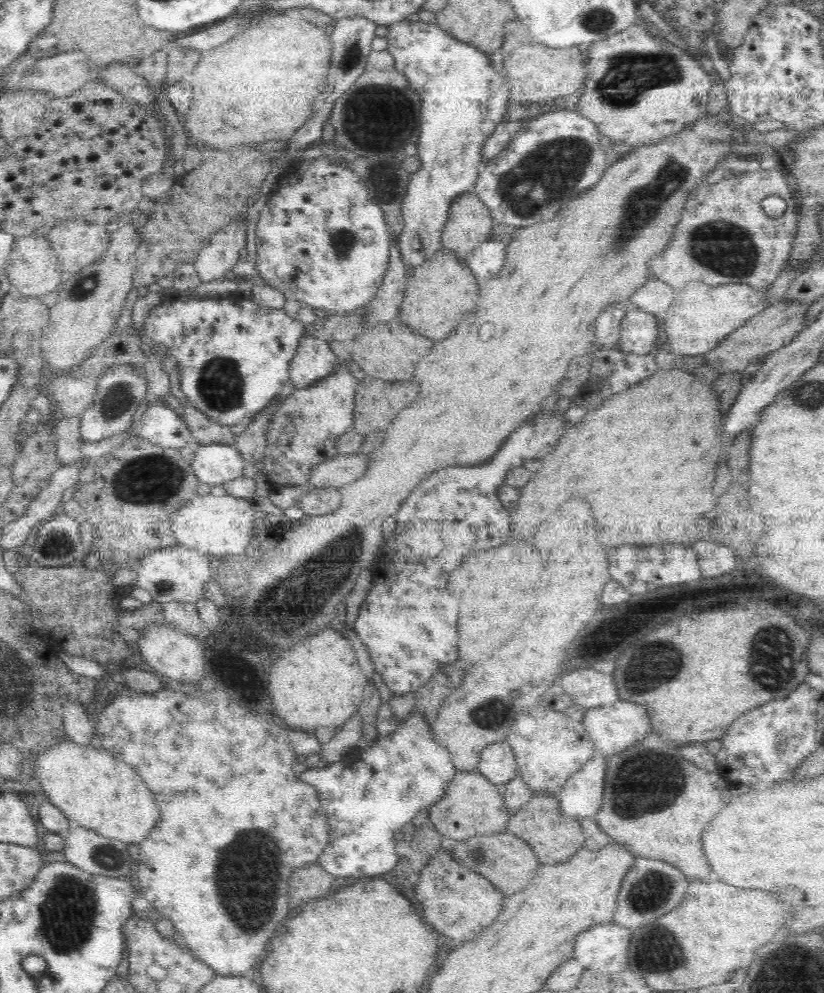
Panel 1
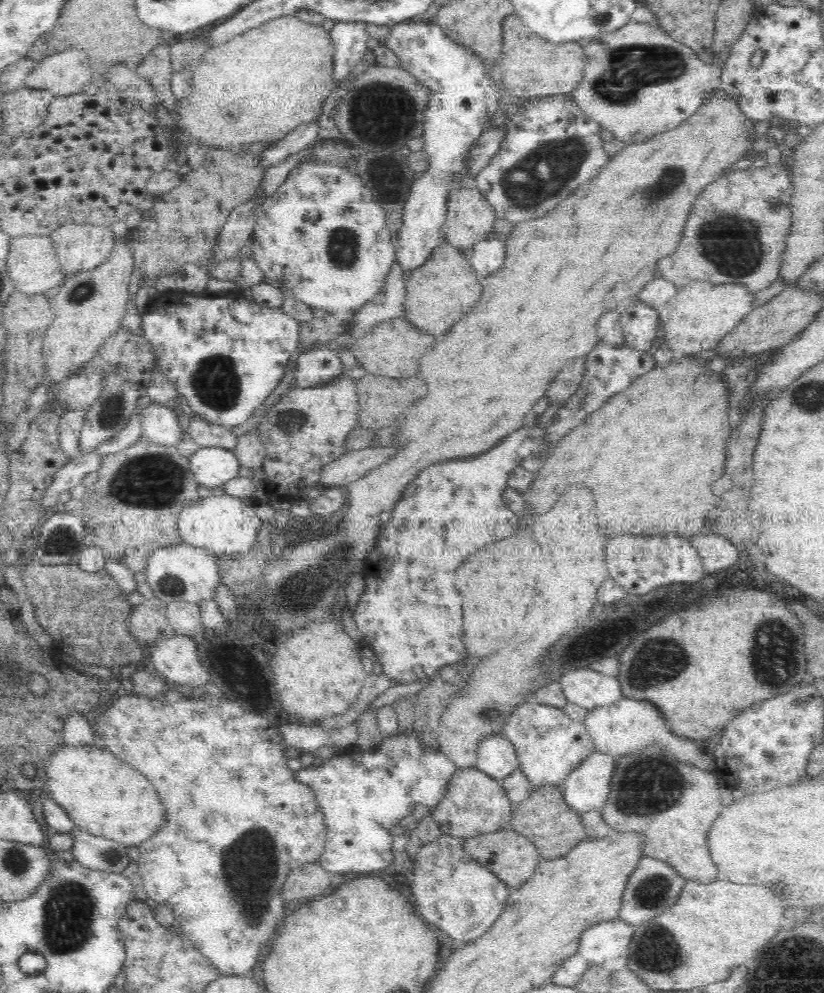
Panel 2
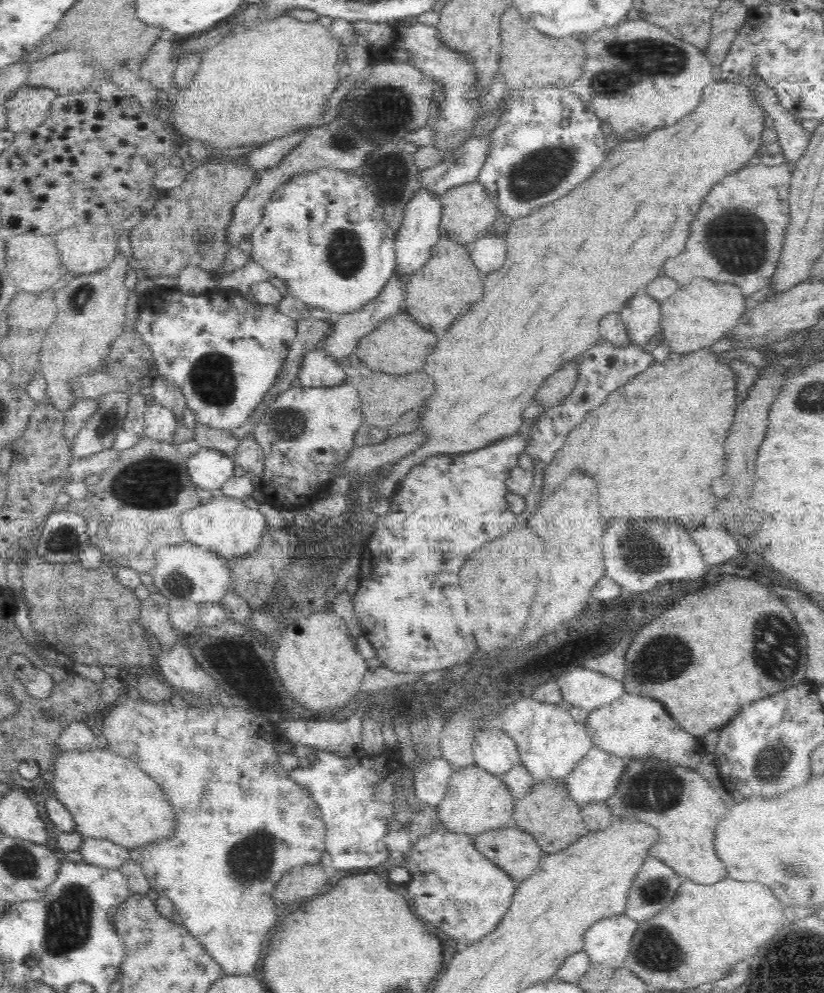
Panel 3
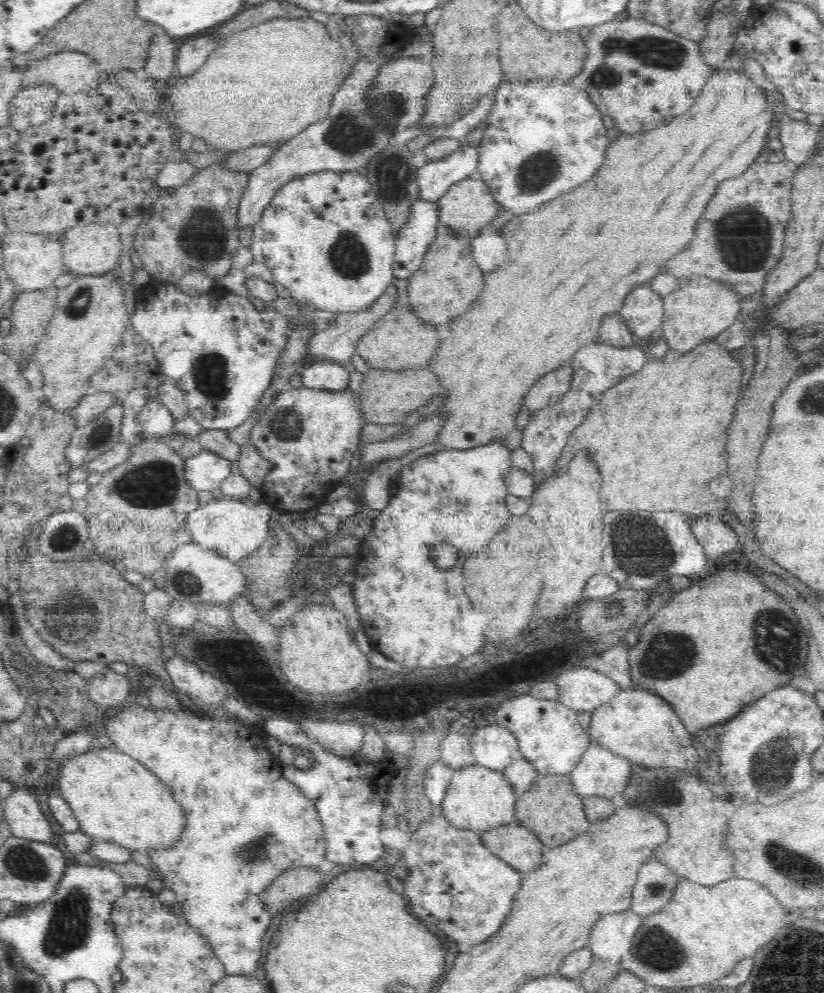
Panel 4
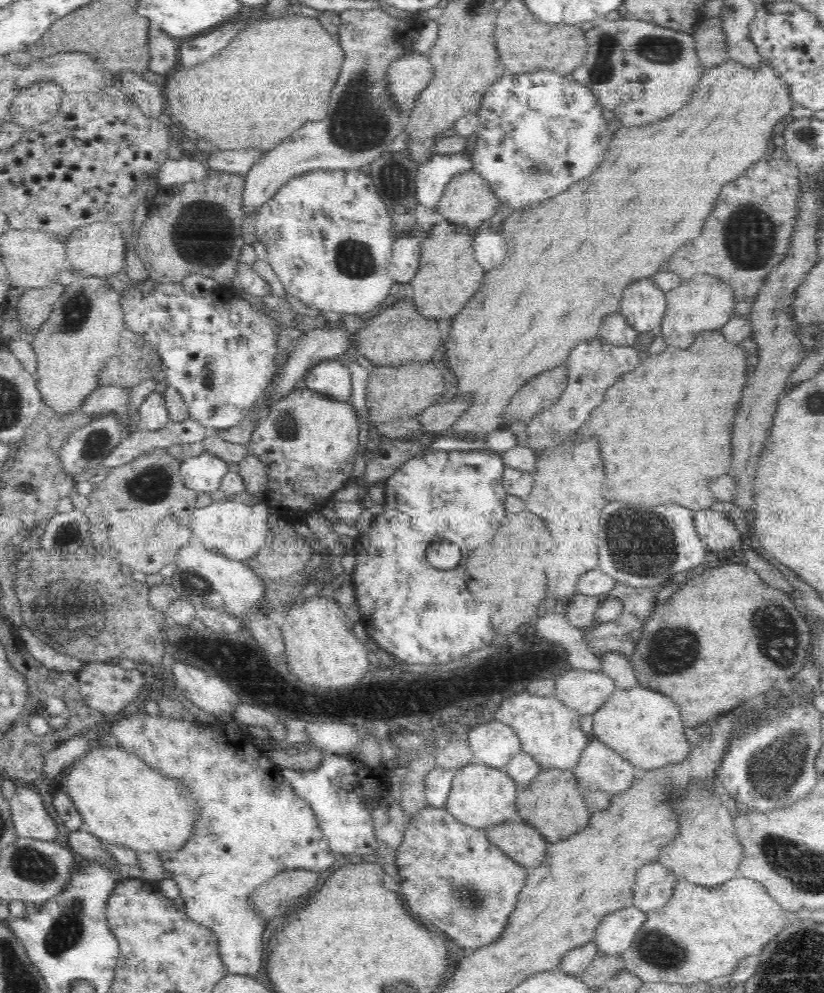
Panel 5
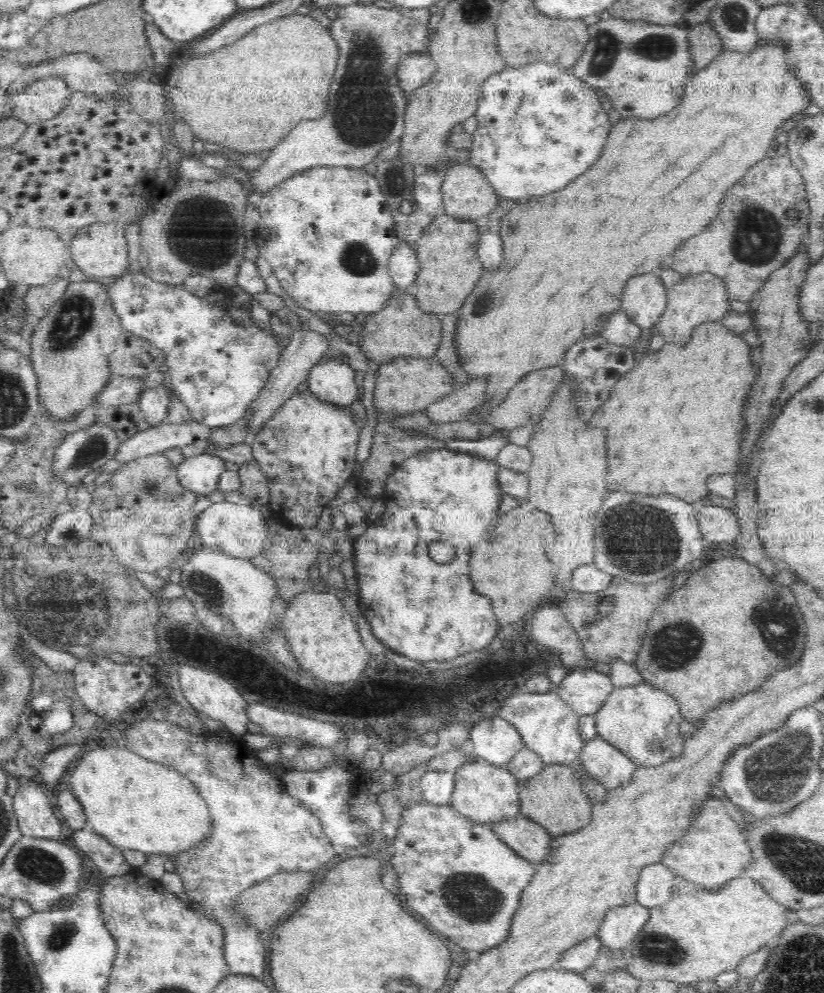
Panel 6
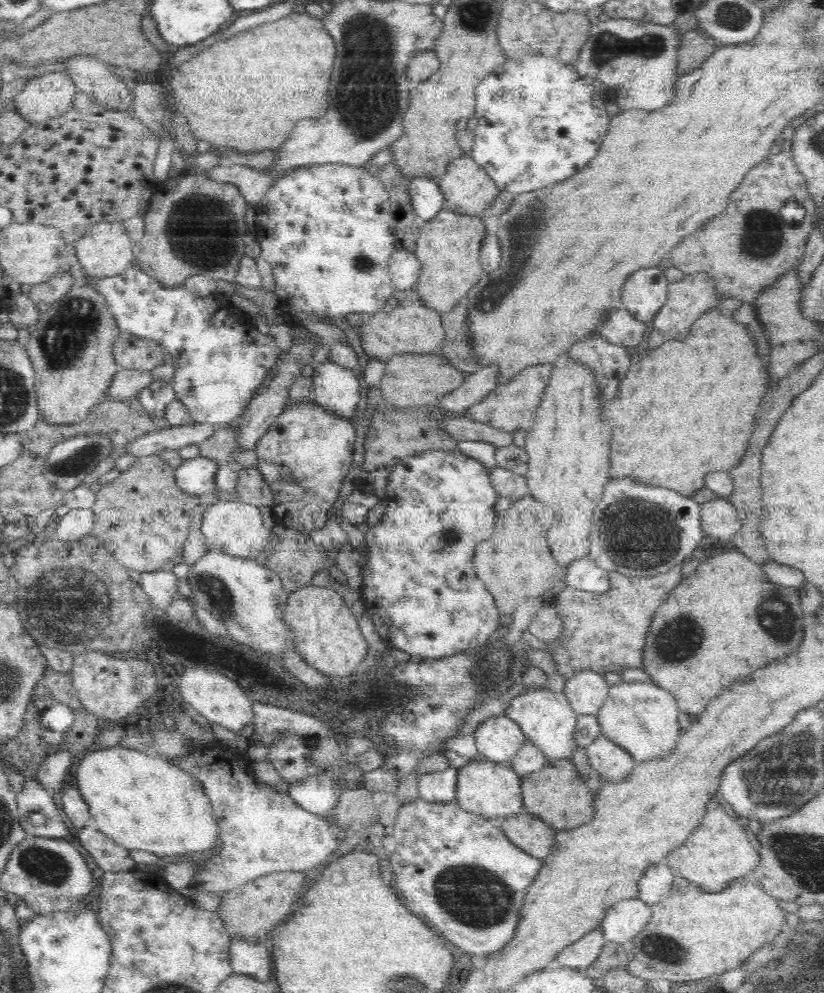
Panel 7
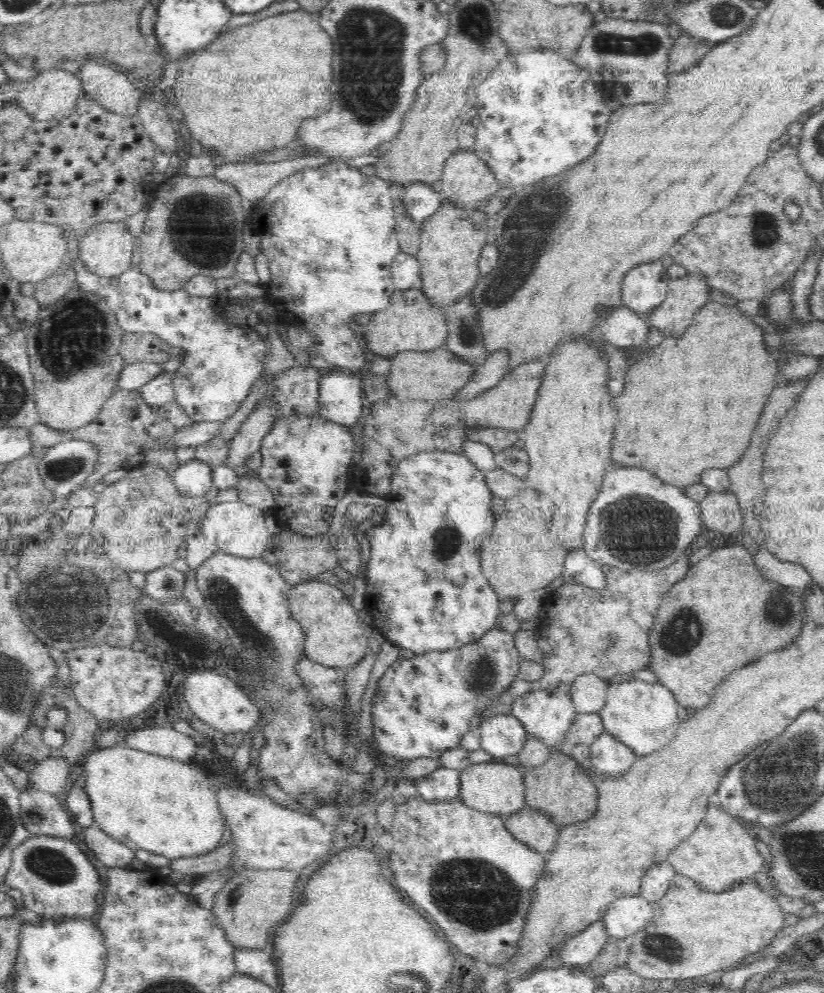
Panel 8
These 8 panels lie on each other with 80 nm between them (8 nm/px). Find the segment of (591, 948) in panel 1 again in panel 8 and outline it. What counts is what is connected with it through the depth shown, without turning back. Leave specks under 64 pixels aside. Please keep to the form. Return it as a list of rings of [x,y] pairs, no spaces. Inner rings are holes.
[[[636,894],[622,896],[611,902],[602,921],[610,937],[624,939],[642,930],[652,916],[654,912],[650,902]]]

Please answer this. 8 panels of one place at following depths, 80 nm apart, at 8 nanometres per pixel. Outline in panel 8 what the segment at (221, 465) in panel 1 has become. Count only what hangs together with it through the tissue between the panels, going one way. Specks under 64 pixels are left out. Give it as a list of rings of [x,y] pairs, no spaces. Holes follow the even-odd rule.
[[[198,459],[180,464],[172,471],[176,488],[189,497],[202,499],[209,496],[209,489],[213,489],[212,466]]]

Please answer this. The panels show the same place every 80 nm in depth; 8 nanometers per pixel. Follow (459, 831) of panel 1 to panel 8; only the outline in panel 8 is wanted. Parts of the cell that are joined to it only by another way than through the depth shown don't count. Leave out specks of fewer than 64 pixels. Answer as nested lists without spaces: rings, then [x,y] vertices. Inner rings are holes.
[[[502,762],[470,765],[461,770],[458,798],[466,806],[479,812],[510,816],[526,805],[523,776],[524,771],[519,766]]]

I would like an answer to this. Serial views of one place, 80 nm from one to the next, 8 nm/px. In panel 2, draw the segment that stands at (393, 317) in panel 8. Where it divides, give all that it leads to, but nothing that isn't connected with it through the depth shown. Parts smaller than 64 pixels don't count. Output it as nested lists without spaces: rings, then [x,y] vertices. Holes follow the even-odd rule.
[[[402,317],[390,318],[374,325],[368,333],[351,343],[359,365],[372,374],[390,378],[415,377],[418,374],[418,360],[422,358],[422,354],[426,354],[430,346],[434,346],[434,338],[420,334],[411,322],[406,319],[402,320]]]

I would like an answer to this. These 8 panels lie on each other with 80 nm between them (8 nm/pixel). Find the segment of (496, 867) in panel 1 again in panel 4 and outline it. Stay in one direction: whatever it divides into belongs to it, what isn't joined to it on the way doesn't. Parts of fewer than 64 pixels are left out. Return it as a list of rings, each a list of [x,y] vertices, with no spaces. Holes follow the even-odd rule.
[[[518,822],[481,831],[479,837],[492,854],[522,874],[530,873],[542,864],[544,844],[533,830]]]

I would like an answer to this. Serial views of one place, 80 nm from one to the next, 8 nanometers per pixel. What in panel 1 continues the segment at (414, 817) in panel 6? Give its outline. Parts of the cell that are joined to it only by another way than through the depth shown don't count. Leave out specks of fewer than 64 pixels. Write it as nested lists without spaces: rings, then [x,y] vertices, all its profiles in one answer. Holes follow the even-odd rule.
[[[446,845],[440,847],[438,854],[430,858],[428,866],[422,868],[416,896],[422,904],[422,920],[428,920],[438,932],[448,938],[468,942],[490,926],[498,916],[502,908],[502,894],[482,876],[468,872],[467,868],[462,868],[461,864],[450,858],[448,848]]]

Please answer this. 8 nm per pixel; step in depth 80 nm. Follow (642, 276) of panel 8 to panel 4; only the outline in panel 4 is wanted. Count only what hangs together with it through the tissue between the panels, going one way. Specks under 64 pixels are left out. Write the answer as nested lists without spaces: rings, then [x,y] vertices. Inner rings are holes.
[[[649,282],[645,284],[648,286],[636,288],[618,311],[642,345],[652,332],[661,328],[664,316],[663,297],[650,288]]]

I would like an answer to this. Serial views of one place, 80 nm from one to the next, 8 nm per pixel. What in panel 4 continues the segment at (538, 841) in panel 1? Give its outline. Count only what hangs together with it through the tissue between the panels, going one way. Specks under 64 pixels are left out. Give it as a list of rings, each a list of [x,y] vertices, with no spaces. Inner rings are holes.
[[[569,774],[540,775],[522,797],[518,796],[515,810],[516,822],[528,830],[533,830],[538,840],[541,840],[542,844],[546,844],[548,848],[562,846],[568,840],[576,838],[578,834],[584,833],[584,826],[586,826],[586,831],[590,826],[586,814],[584,814],[584,824],[580,824],[578,797],[580,796],[575,792]]]

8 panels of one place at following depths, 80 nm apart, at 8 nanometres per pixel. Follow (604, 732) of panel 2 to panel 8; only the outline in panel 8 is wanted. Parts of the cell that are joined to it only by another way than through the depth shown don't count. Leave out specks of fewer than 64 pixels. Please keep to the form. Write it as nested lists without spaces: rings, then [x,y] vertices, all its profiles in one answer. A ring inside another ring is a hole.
[[[638,679],[620,681],[609,685],[605,705],[599,710],[606,733],[629,746],[636,756],[646,756],[670,742],[678,730],[676,700],[672,692],[662,684]]]

